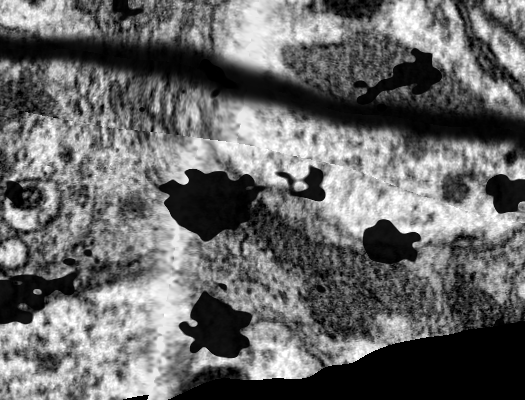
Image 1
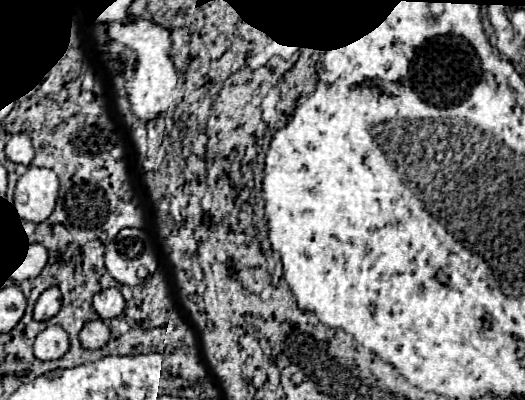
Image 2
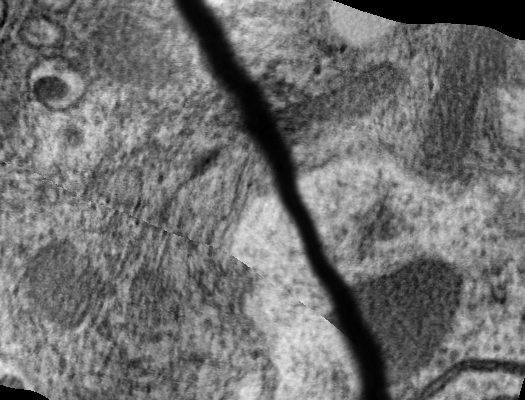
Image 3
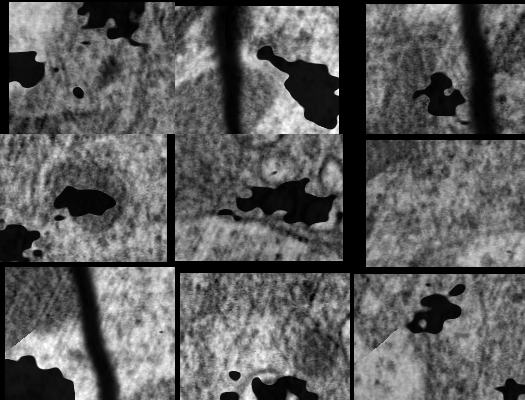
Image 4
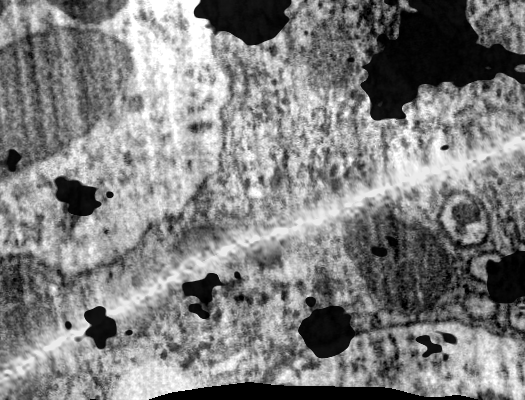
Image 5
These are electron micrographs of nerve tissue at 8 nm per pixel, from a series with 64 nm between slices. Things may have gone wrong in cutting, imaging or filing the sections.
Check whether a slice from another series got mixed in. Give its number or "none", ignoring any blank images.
none

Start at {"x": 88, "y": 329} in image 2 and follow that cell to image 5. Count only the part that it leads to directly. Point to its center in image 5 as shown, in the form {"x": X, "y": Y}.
{"x": 481, "y": 307}

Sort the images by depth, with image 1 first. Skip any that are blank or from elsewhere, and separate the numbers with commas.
1, 2, 4, 3, 5

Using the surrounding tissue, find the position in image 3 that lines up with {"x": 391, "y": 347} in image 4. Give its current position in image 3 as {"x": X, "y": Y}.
{"x": 276, "y": 334}

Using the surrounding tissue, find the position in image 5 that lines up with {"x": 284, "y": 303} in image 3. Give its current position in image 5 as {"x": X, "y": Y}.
{"x": 209, "y": 89}

